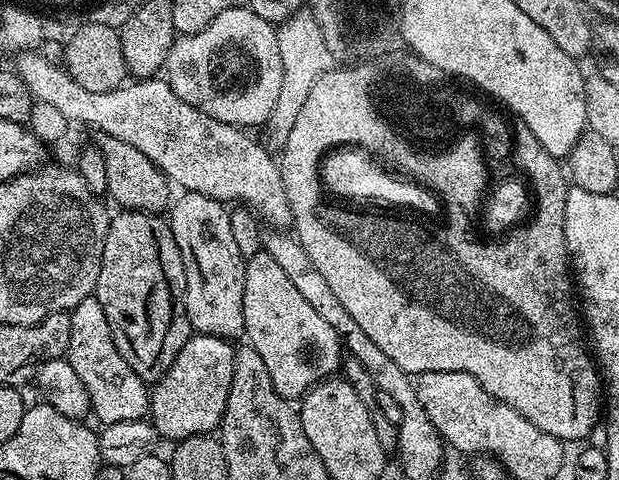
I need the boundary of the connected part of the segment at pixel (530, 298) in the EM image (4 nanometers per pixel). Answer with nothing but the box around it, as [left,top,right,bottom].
[278,50,602,445]

